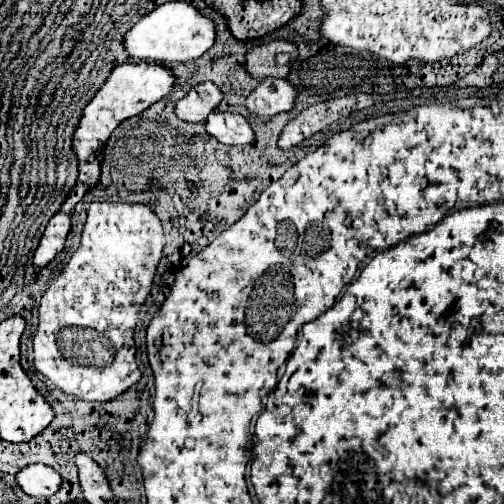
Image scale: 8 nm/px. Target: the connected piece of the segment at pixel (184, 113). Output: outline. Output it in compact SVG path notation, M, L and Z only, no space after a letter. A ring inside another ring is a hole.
M211 81L199 83L181 101L177 101L175 115L183 121L205 123L205 117L211 111L215 111L215 107L219 105L221 99L223 99L221 91Z

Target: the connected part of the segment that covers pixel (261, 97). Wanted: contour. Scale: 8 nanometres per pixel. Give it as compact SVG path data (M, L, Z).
M263 79L245 99L245 109L259 117L273 117L293 107L295 89L287 79Z

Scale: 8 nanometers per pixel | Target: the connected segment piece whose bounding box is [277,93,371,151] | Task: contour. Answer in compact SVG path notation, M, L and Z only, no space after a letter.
M363 93L347 95L347 97L339 97L339 99L331 99L331 101L311 105L309 109L301 111L297 117L293 117L285 125L285 129L283 129L283 133L277 141L277 147L287 151L287 149L299 145L301 141L309 139L317 131L325 129L327 125L335 123L339 117L347 117L351 111L363 109L363 107L369 107L369 105L371 105L371 101Z

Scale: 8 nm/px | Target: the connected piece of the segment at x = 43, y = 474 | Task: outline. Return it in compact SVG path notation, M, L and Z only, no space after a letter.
M43 463L27 465L15 475L15 479L19 487L27 495L33 495L33 497L51 497L61 485L59 473L53 467L43 465Z

